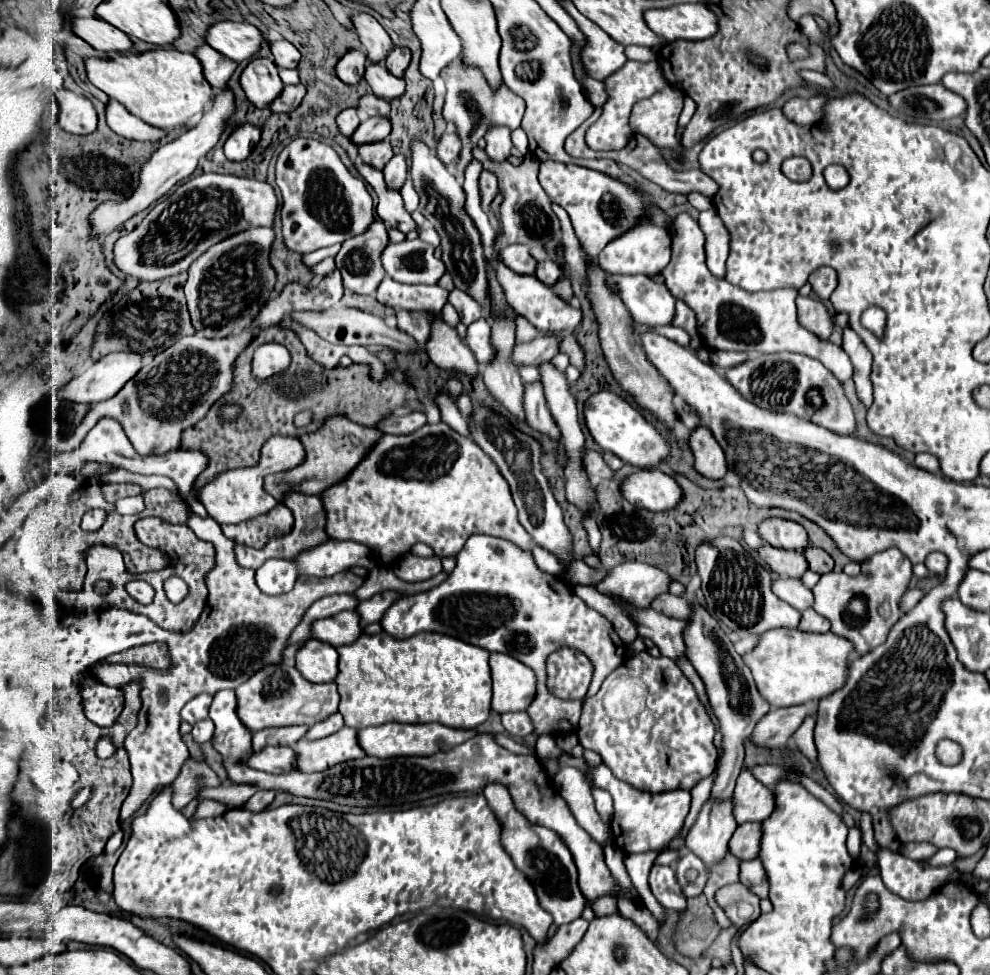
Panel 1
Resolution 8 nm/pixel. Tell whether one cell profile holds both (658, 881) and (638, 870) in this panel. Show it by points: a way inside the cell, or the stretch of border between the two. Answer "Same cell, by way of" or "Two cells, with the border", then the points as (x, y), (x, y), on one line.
Two cells, with the border (654, 865), (652, 866), (648, 876), (648, 884), (652, 894), (654, 894), (656, 900), (658, 900), (658, 902), (663, 906), (664, 909)

